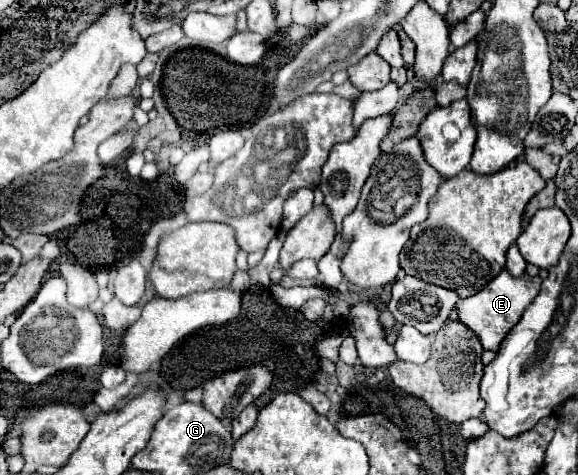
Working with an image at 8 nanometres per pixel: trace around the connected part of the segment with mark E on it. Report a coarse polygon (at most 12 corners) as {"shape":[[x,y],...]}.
{"shape":[[502,270],[458,300],[456,320],[500,348],[540,292],[540,276]]}

